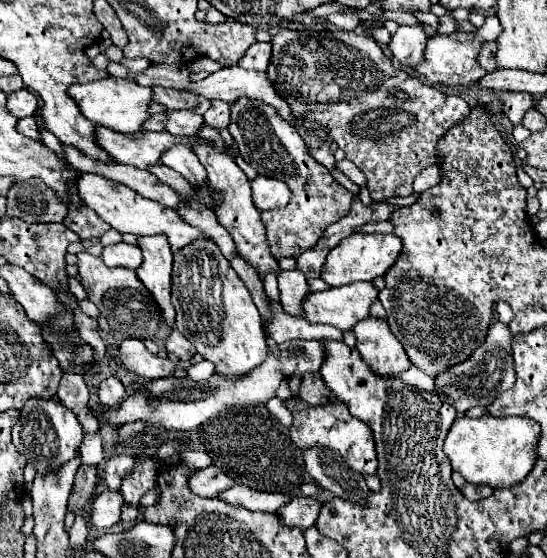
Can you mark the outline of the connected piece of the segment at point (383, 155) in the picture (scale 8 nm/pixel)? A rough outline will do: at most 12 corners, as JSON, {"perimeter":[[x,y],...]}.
{"perimeter":[[354,31],[272,35],[268,77],[372,201],[412,195],[470,107]]}

